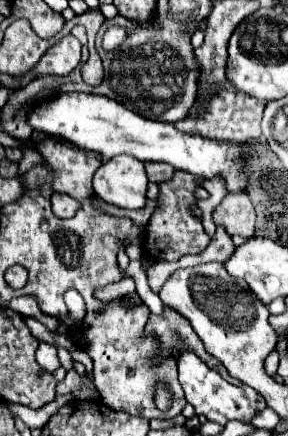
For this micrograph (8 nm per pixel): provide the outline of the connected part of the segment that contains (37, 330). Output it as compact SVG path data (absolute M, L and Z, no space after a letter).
M34 318L24 319L26 325L30 329L31 333L39 340L56 348L65 348L70 350L73 346L71 338L67 334L59 334L56 331L48 330L42 323Z

